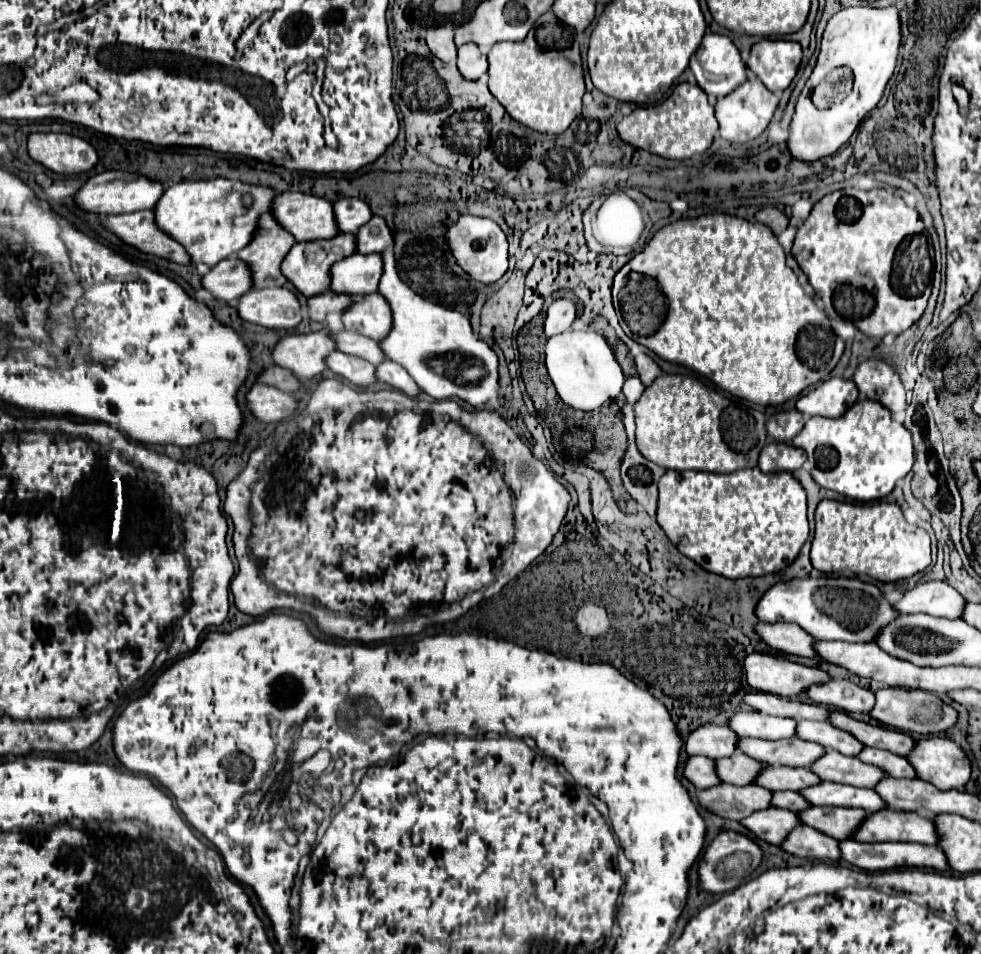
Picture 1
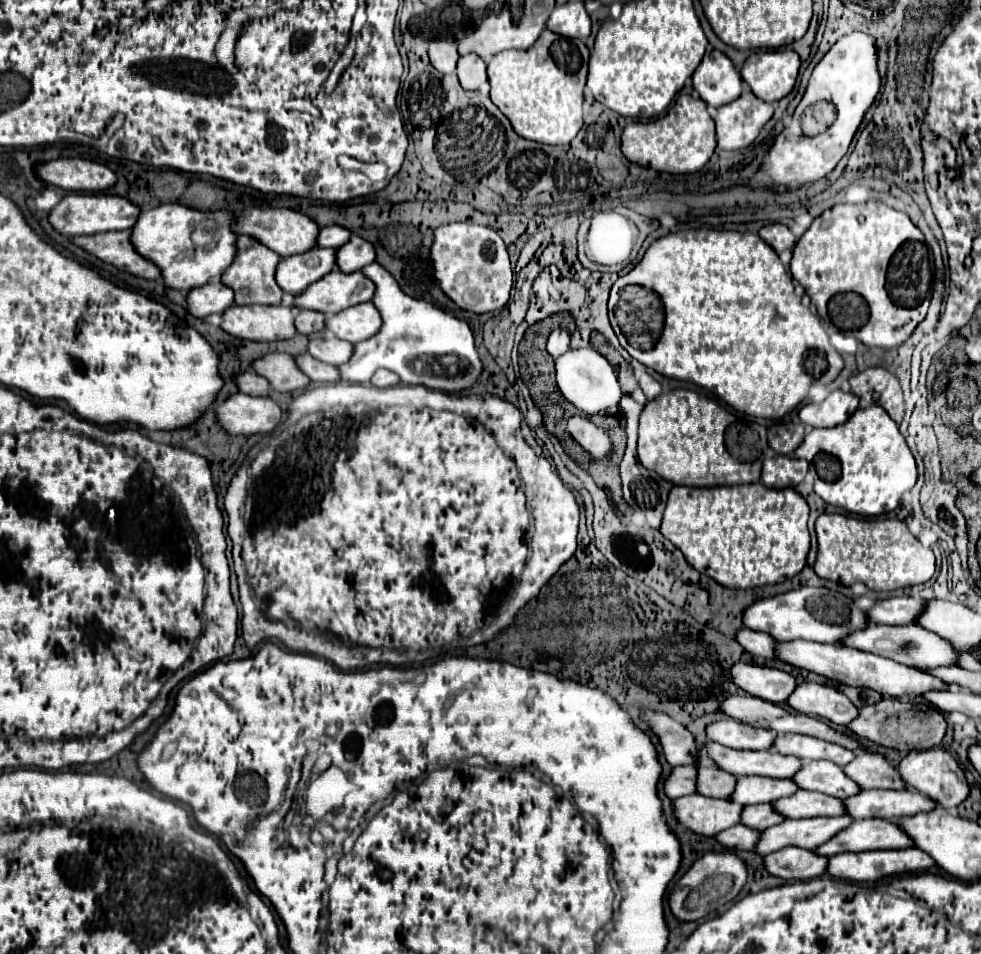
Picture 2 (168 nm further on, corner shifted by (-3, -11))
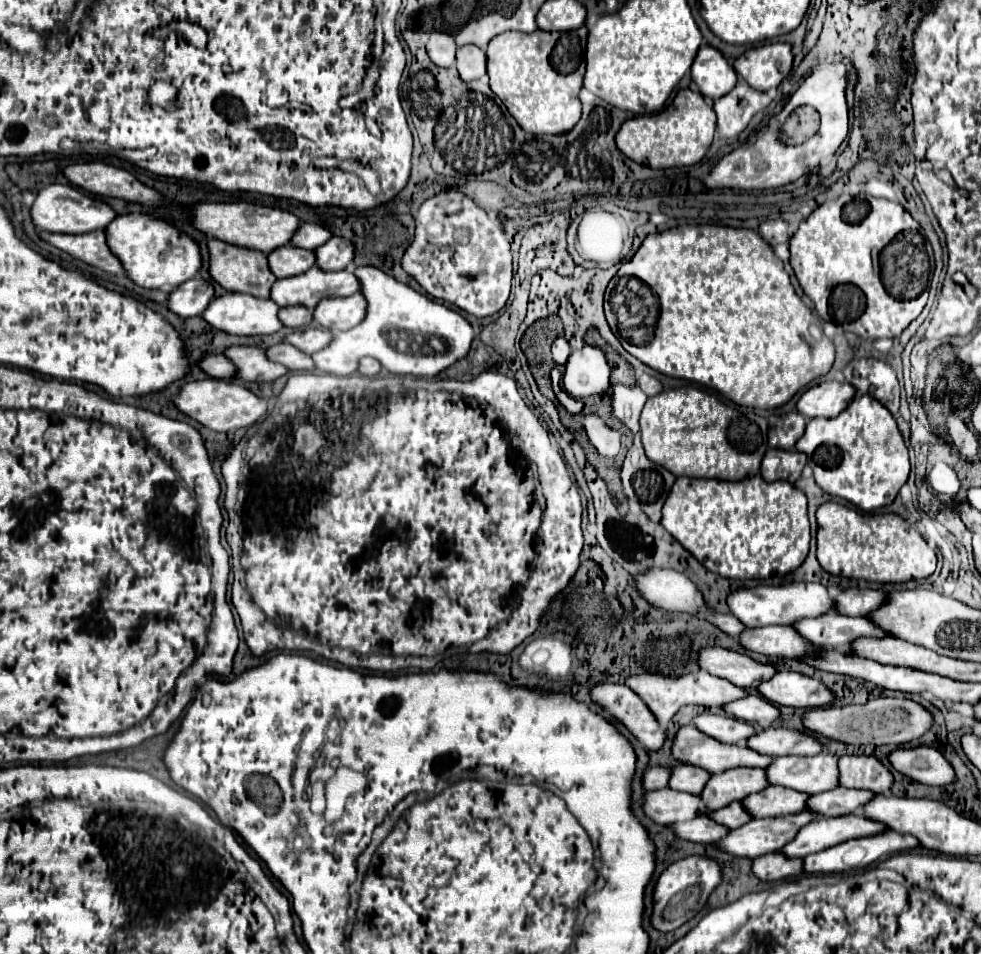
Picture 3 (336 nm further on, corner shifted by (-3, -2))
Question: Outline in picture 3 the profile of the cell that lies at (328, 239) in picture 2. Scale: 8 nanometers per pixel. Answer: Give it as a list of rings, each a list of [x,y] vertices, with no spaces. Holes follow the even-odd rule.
[[[302,223],[300,229],[296,231],[292,243],[302,249],[318,249],[330,237],[332,237],[332,233],[326,227],[318,225],[318,223]]]

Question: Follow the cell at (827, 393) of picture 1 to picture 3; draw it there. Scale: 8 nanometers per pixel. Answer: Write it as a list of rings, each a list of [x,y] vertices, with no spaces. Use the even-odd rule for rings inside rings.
[[[822,381],[814,387],[810,387],[800,399],[798,399],[798,411],[804,417],[836,417],[840,415],[846,405],[854,399],[856,391],[850,387],[850,383],[838,383],[838,381]]]

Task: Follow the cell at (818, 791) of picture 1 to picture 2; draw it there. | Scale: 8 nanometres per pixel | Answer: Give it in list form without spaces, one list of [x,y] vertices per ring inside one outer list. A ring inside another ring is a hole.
[[[798,790],[792,796],[774,800],[774,802],[770,802],[770,806],[774,808],[776,814],[780,814],[784,818],[796,818],[796,820],[846,814],[846,810],[842,810],[842,800],[826,796],[826,794],[818,794],[818,792],[806,792],[806,790]]]

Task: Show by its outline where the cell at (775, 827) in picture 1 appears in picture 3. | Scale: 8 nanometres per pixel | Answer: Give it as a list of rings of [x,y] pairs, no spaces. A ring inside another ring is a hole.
[[[706,815],[684,821],[684,823],[674,823],[670,827],[674,829],[674,833],[680,839],[698,841],[698,843],[716,843],[716,841],[720,841],[722,837],[726,837],[730,833],[728,827],[722,827],[720,823],[714,823]]]

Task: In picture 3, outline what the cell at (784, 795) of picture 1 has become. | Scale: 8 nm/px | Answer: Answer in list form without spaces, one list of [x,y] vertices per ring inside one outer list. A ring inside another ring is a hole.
[[[734,801],[734,803],[730,803],[730,805],[726,805],[726,807],[722,807],[722,809],[714,811],[714,813],[710,813],[710,819],[714,819],[716,823],[726,825],[726,827],[730,827],[730,829],[738,829],[738,827],[746,825],[752,817],[750,817],[750,813],[742,807],[742,801]]]

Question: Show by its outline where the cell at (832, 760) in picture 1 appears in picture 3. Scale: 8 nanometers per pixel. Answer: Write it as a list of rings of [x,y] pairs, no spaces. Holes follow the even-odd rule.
[[[832,753],[814,757],[778,757],[766,769],[772,785],[806,791],[810,795],[838,787],[838,763]]]

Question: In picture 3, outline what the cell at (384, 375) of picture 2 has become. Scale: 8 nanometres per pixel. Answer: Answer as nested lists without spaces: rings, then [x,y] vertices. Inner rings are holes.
[[[364,357],[360,361],[360,367],[358,367],[358,373],[360,375],[366,375],[366,377],[374,377],[382,371],[382,365],[378,363],[378,359],[372,359],[372,357]]]

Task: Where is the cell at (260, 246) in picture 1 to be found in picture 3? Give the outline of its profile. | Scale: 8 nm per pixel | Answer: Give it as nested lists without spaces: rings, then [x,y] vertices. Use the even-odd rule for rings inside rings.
[[[214,237],[208,239],[208,251],[210,251],[210,275],[226,291],[250,293],[250,295],[260,297],[260,299],[270,297],[270,289],[272,289],[276,277],[268,267],[268,255],[266,253],[256,251],[256,249],[238,247],[238,245],[232,245],[232,243],[222,243],[220,239],[214,239]],[[250,283],[254,283],[256,287],[248,287]]]

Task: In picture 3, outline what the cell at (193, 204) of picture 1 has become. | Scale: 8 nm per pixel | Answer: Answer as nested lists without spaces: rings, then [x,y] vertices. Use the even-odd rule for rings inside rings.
[[[152,213],[118,215],[108,227],[108,247],[122,261],[126,275],[140,287],[172,291],[180,283],[192,279],[202,269],[202,253],[196,239],[178,229],[174,223]]]

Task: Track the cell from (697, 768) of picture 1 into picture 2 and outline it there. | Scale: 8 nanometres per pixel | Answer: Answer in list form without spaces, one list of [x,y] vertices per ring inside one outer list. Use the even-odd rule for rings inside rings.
[[[676,766],[664,782],[664,792],[668,798],[680,798],[694,794],[694,766]]]

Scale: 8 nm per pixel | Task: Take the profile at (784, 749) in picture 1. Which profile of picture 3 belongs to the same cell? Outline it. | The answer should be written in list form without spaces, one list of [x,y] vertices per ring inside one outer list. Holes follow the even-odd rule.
[[[686,725],[678,731],[672,755],[676,761],[692,763],[710,773],[722,773],[734,767],[770,767],[774,759],[770,755],[758,755],[758,751],[750,751],[746,745],[726,745],[720,743],[694,725]],[[734,763],[762,763],[762,765],[734,765]]]

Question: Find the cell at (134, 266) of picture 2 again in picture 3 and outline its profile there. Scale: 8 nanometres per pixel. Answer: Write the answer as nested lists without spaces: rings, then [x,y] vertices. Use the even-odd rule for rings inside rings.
[[[104,229],[82,233],[82,235],[66,235],[66,233],[40,233],[42,239],[52,243],[54,247],[70,253],[76,259],[82,259],[90,265],[96,265],[108,273],[124,275],[124,267],[118,257],[110,251],[106,243]]]

